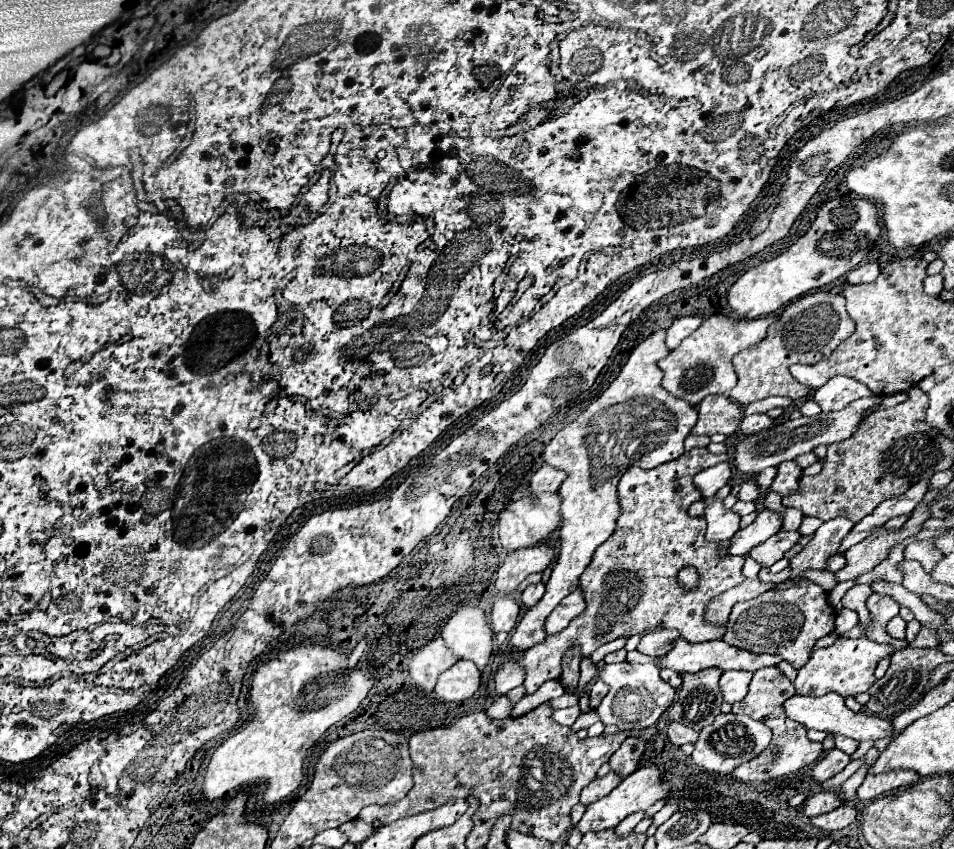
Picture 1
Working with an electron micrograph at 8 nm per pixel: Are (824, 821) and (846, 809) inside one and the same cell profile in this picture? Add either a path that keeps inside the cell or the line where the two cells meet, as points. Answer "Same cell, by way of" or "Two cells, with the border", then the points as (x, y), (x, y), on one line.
Same cell, by way of (825, 826), (845, 818)

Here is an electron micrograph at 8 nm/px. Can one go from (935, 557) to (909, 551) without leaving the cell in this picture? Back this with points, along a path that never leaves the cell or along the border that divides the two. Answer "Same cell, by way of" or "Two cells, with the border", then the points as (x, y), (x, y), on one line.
Same cell, by way of (922, 551)

